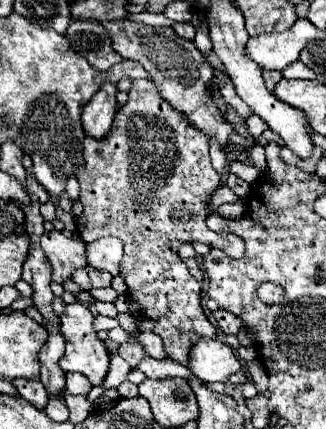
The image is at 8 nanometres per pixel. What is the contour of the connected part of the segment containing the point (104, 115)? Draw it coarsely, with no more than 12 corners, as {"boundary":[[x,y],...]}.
{"boundary":[[116,84],[82,108],[84,136],[102,140],[116,114]]}

